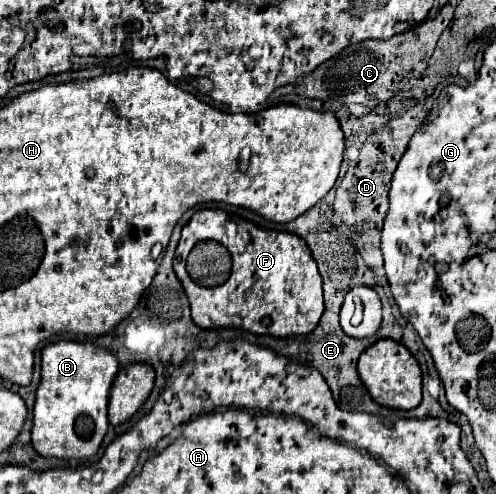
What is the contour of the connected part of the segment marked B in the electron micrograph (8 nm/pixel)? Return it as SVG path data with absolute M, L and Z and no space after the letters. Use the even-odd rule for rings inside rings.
M59 339L49 343L41 351L41 381L37 387L37 399L33 407L33 429L31 429L31 443L43 457L57 457L57 459L89 459L97 453L109 421L107 421L107 399L111 391L111 383L119 371L117 357L95 343L81 343L71 339Z

